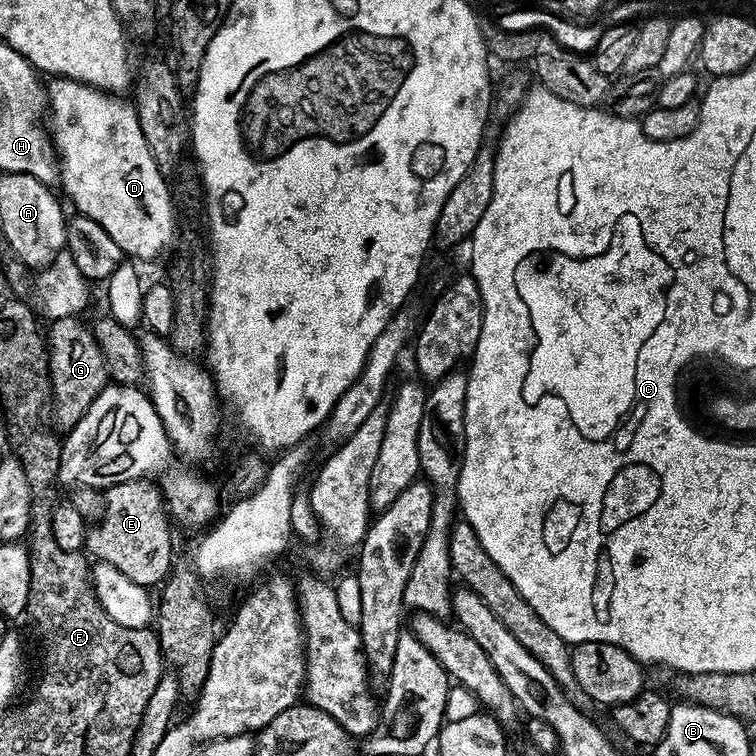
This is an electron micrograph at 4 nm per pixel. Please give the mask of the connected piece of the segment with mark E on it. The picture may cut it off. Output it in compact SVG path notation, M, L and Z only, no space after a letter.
M148 478L124 480L121 484L112 484L109 488L103 489L105 510L100 520L95 521L89 527L86 545L89 557L95 558L99 562L110 562L110 566L114 566L114 570L122 570L122 574L126 574L126 578L130 578L132 582L138 582L138 586L149 590L163 585L164 581L168 579L168 573L174 567L172 528L168 525L170 513L166 507L163 491L157 485L155 488L151 484L152 482Z

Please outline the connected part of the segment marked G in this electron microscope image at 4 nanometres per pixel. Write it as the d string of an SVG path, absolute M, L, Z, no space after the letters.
M71 316L61 320L53 320L46 328L48 350L49 382L52 386L50 401L50 420L64 434L72 431L76 423L83 418L86 410L98 398L103 388L108 387L108 367L106 358L102 358L102 350L94 338L91 327L83 324L83 319Z

